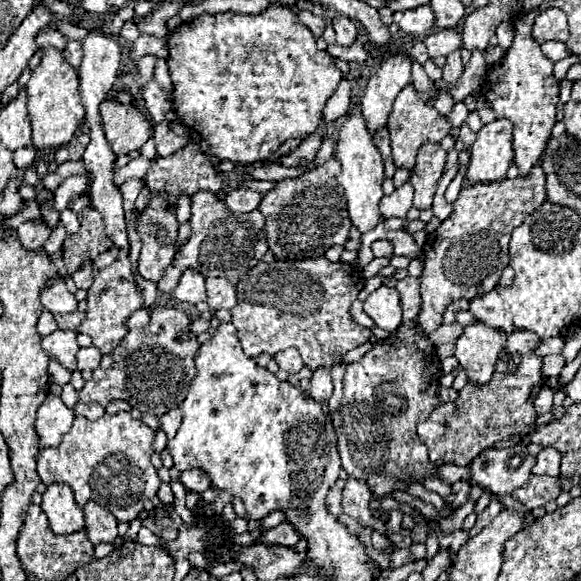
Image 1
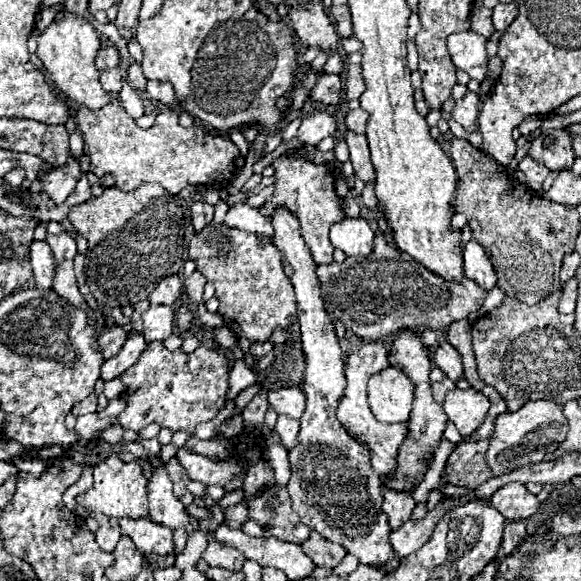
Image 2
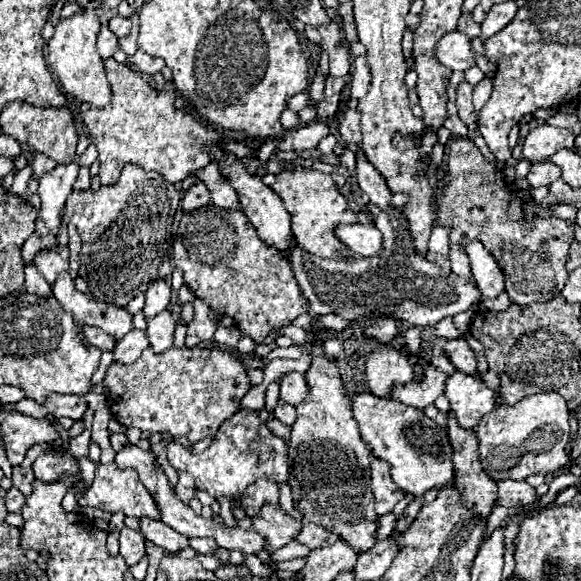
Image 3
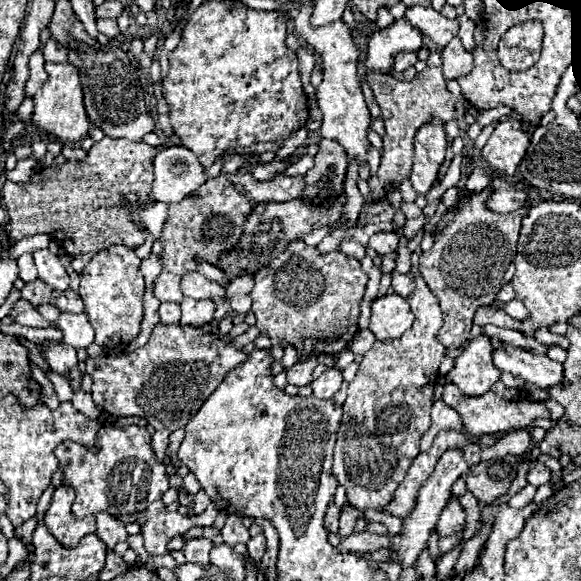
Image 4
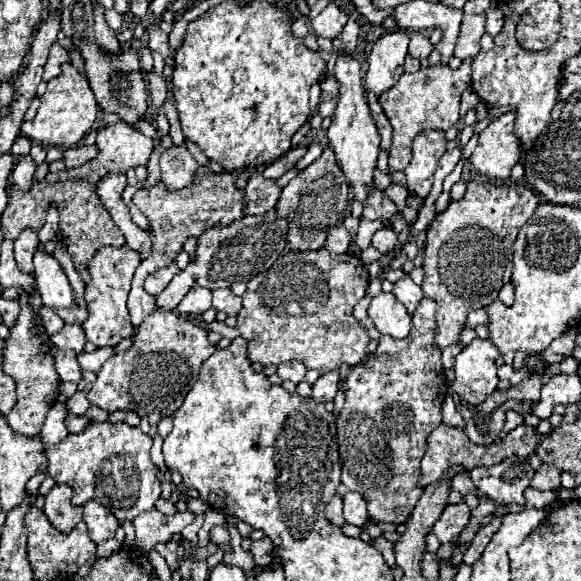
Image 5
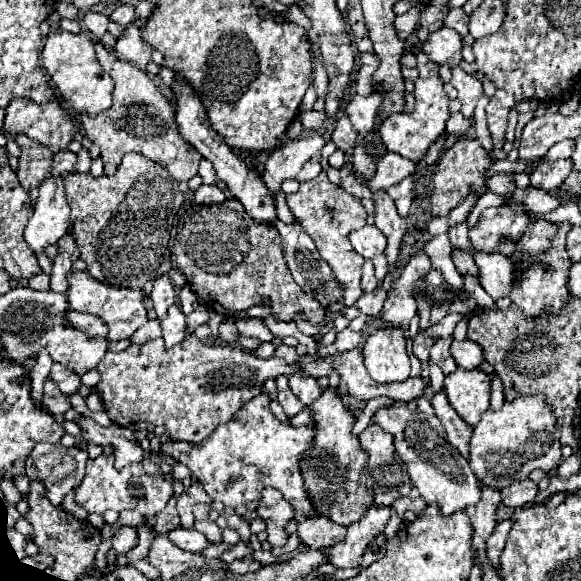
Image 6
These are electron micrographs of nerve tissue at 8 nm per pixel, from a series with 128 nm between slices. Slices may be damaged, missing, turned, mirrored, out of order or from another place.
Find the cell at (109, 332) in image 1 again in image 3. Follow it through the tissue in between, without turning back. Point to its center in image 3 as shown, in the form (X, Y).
(116, 321)

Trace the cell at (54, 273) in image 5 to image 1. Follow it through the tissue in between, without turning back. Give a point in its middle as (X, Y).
(56, 298)

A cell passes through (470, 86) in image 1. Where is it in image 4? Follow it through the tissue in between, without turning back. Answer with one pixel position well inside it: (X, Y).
(405, 104)

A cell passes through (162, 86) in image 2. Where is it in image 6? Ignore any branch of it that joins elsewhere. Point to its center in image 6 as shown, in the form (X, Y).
(131, 47)

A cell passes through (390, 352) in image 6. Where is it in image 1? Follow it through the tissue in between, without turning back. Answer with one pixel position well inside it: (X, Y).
(384, 304)

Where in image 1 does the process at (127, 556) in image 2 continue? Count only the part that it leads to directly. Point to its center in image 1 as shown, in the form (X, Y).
(101, 526)

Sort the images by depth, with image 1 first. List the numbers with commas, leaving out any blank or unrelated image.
1, 5, 4, 6, 3, 2

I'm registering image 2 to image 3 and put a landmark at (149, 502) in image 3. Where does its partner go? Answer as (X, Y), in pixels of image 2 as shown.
(145, 499)

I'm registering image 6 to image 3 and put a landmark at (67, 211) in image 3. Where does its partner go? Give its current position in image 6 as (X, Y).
(67, 203)

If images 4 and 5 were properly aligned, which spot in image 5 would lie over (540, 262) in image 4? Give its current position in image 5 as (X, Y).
(537, 269)

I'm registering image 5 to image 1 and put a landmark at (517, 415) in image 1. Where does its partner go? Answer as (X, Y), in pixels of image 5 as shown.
(520, 421)

